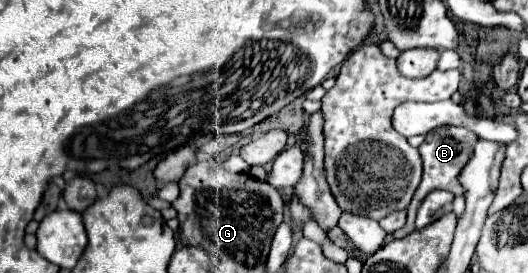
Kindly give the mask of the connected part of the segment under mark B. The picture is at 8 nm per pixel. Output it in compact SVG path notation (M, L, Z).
M457 126L435 128L433 132L427 134L425 142L419 146L419 154L423 158L423 180L411 200L411 206L407 208L407 220L415 222L415 212L421 204L421 200L435 188L447 188L453 194L463 194L463 188L457 182L457 174L461 172L465 162L471 158L475 142L477 142L477 136L473 132L469 132L467 128L457 128Z

